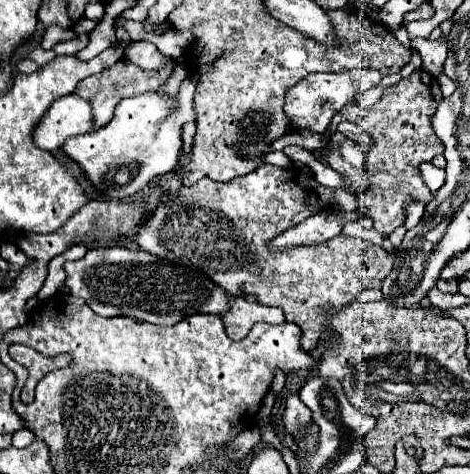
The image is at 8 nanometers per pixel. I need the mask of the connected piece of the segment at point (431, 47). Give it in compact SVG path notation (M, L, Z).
M454 18L444 20L444 22L440 24L442 36L440 36L436 42L426 40L426 38L414 38L414 40L410 42L410 46L416 48L418 54L422 56L422 60L424 60L424 62L422 62L422 68L424 68L426 72L430 72L432 76L438 76L438 74L442 72L442 64L444 64L446 52L448 52L446 42L448 42L448 34L450 34L452 26L454 26Z

